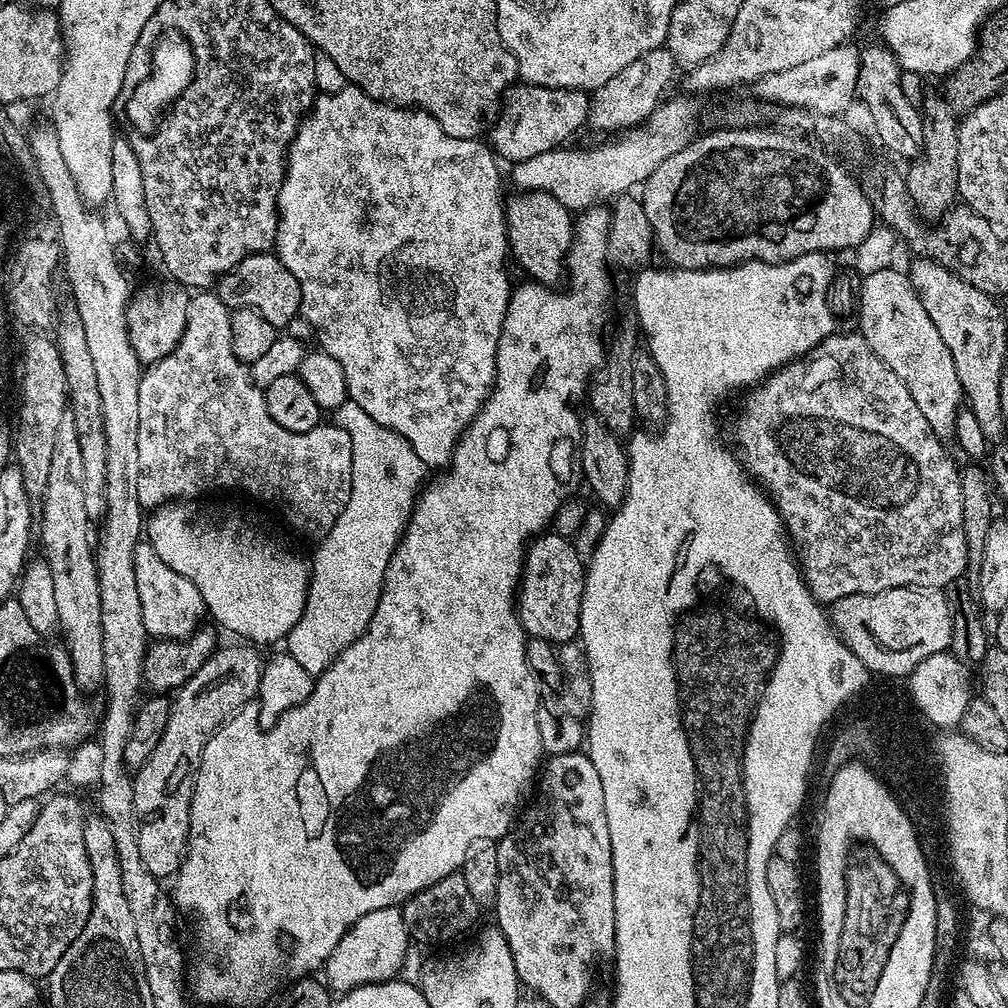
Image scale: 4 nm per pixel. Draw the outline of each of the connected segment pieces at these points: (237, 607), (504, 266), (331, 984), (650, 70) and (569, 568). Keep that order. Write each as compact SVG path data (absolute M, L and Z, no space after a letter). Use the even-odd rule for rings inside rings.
M169 502L153 511L146 520L146 540L167 566L194 582L202 594L207 615L217 620L228 632L241 636L253 645L283 641L302 618L308 597L310 564L268 532L255 528L240 516L219 516L212 508L199 508L196 502Z
M345 86L337 92L325 92L317 95L313 99L310 111L300 121L300 126L296 130L296 135L292 138L292 143L286 149L286 163L284 165L284 181L280 187L280 193L276 199L276 211L280 221L276 227L276 242L274 245L274 255L298 278L298 286L302 290L302 302L300 303L300 316L310 327L316 328L316 340L319 351L330 354L330 358L338 358L338 366L342 366L342 374L346 374L346 386L348 387L348 399L354 401L374 422L386 426L396 432L406 442L412 444L414 454L422 458L422 462L429 469L440 470L452 459L452 452L456 448L457 442L468 427L472 425L472 420L480 413L480 407L484 404L484 399L492 393L492 384L496 381L496 355L498 354L498 342L504 329L504 319L508 309L508 300L512 296L514 287L513 281L508 281L508 264L510 251L508 248L507 222L505 220L505 197L500 197L500 168L498 157L487 143L480 144L479 139L467 140L466 138L450 138L446 130L428 112L421 112L415 108L402 108L394 104L383 104L381 100L375 100L365 94L361 88L355 86Z
M383 907L364 914L348 928L331 951L322 969L323 981L333 993L343 994L359 985L395 979L406 960L408 944L408 927L405 926L403 911L399 907Z
M667 46L650 50L642 54L642 58L634 58L634 62L626 66L626 70L614 74L610 82L598 86L591 93L588 101L588 124L600 132L612 132L608 134L631 130L643 124L665 99L664 91L671 86L676 72L678 73L676 59L670 54Z
M548 530L536 537L524 554L524 573L520 576L518 589L518 615L525 633L534 639L544 639L553 646L571 644L580 635L580 611L584 593L586 566L578 560L573 541L566 536Z

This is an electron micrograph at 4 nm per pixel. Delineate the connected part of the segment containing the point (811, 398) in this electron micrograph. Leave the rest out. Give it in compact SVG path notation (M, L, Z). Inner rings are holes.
M828 336L807 356L793 360L780 371L771 373L767 380L761 380L745 396L748 397L736 416L735 455L743 464L744 471L764 489L768 499L776 505L798 557L800 570L804 573L804 581L821 604L830 606L838 598L846 598L850 594L882 594L882 590L895 588L944 590L947 589L947 584L954 583L959 576L961 579L967 573L968 547L962 522L961 469L958 464L956 468L951 454L944 449L947 448L945 441L934 434L930 422L926 422L922 410L918 410L918 402L910 398L910 390L906 390L902 378L898 378L898 374L894 374L890 366L876 357L863 336Z

